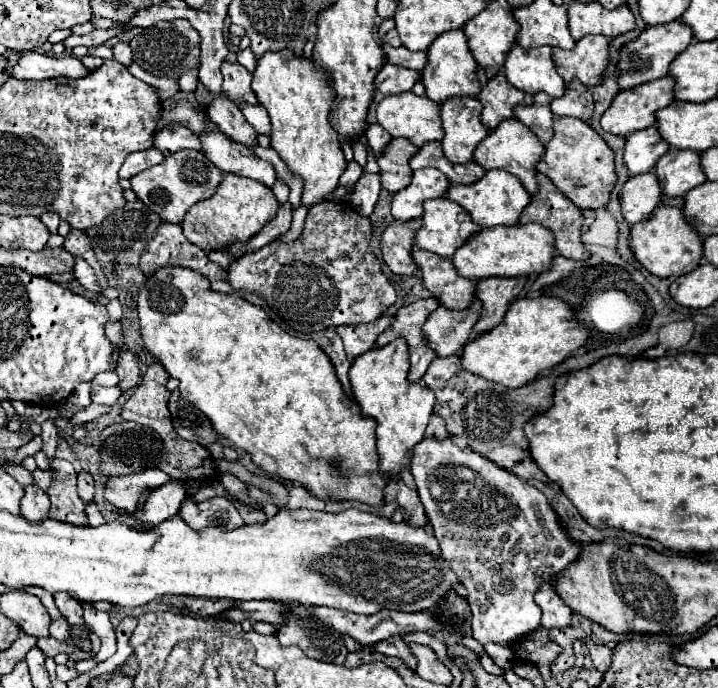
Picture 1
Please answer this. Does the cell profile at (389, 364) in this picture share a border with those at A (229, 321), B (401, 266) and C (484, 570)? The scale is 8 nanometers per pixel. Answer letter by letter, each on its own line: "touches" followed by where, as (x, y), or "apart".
A: touches (374, 435)
B: apart
C: touches (412, 451)

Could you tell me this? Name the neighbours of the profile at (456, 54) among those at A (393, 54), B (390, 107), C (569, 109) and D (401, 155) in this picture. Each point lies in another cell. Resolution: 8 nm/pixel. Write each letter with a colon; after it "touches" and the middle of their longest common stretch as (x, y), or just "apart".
A: touches (426, 61)
B: touches (432, 100)
C: apart
D: apart

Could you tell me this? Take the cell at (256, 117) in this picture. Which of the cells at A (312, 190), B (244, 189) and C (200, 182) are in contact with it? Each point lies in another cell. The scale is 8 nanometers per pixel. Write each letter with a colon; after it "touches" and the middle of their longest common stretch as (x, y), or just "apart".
A: touches (268, 116)
B: apart
C: apart

